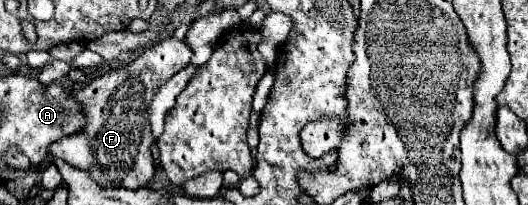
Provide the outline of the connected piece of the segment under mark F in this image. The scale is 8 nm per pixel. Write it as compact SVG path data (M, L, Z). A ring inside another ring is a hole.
M166 37L150 47L144 55L134 59L130 65L94 77L76 95L82 111L88 117L86 127L72 137L56 141L50 147L52 155L68 161L76 169L88 171L90 177L100 185L126 189L144 187L154 177L154 159L150 153L154 137L150 133L146 109L152 103L158 87L166 83L174 73L184 69L190 57L190 47L184 41Z

